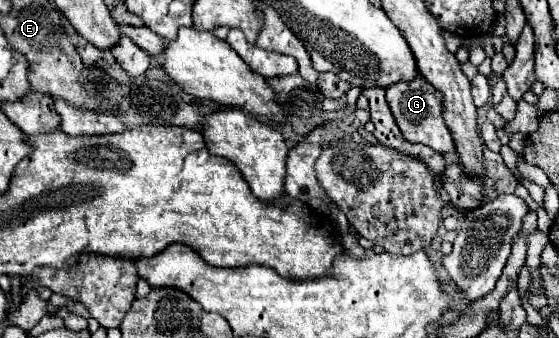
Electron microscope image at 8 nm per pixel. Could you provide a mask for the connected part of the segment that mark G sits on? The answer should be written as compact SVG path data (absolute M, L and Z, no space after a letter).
M415 78L413 82L399 82L387 90L387 104L395 116L397 126L401 128L405 140L409 142L419 142L429 148L433 148L439 154L455 152L455 144L451 138L449 128L443 122L441 116L441 104L443 96L425 80L425 78Z

